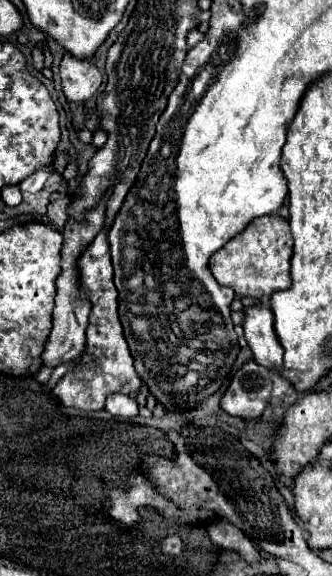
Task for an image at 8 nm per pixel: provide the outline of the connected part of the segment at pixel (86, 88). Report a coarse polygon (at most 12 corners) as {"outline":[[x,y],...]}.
{"outline":[[64,54],[62,92],[68,102],[86,102],[102,84],[90,60]]}

